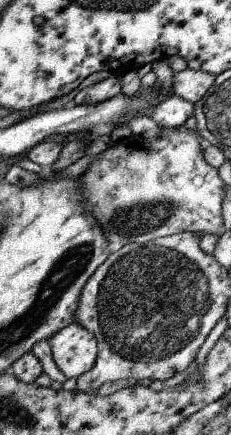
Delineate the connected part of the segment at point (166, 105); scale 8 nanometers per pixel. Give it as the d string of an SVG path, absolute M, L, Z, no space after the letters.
M173 94L157 103L149 117L161 129L168 129L183 125L193 112L193 104Z

